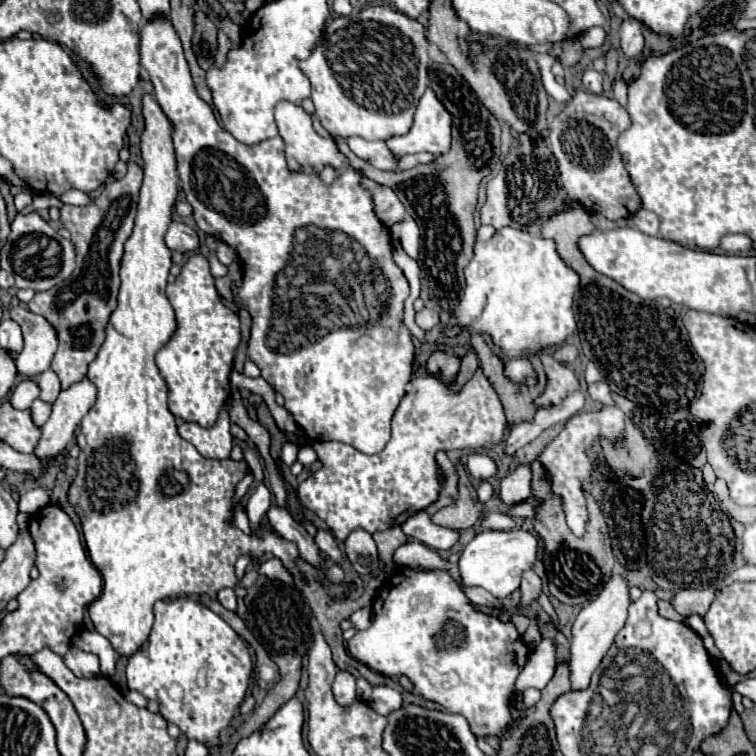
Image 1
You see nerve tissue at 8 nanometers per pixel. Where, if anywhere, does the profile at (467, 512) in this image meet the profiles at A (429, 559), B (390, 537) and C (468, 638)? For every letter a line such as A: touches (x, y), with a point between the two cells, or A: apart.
A: apart
B: apart
C: apart

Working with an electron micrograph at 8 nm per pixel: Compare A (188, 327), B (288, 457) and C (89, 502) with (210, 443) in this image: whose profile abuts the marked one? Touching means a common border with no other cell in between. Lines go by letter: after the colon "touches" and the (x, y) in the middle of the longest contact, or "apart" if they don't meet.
A: touches (204, 426)
B: apart
C: touches (195, 447)

